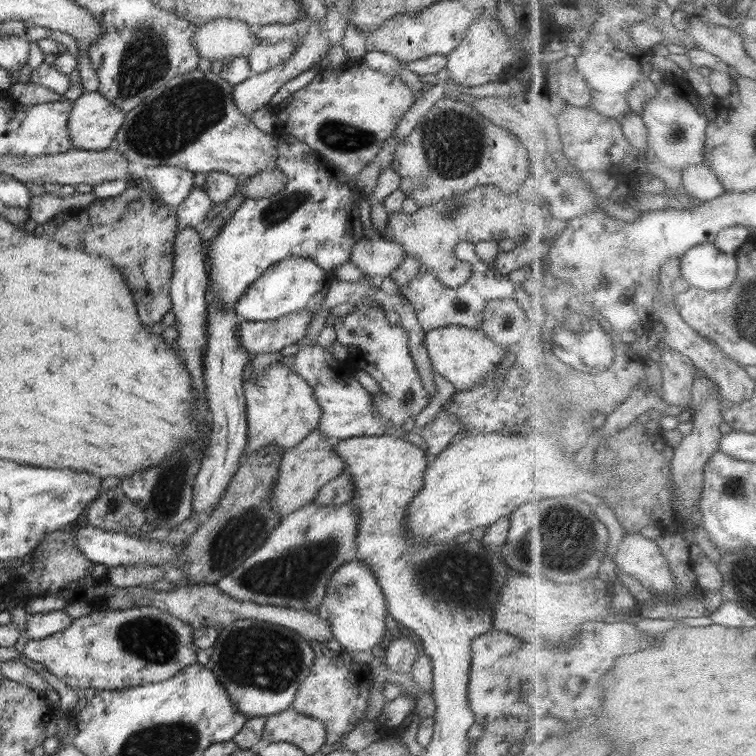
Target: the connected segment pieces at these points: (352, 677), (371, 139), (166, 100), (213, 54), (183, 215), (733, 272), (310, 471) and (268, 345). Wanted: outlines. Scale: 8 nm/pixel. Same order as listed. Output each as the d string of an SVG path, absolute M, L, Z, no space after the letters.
M310 639L315 658L308 676L296 691L290 708L325 724L325 744L336 746L341 736L354 730L366 716L369 698L369 677L364 677L364 664L357 662L344 651L333 652L328 645Z
M346 62L346 64L332 69L321 68L310 83L292 93L292 95L288 96L276 106L273 106L273 112L275 116L278 117L276 132L293 135L296 139L306 143L313 151L316 151L322 157L327 158L333 166L344 172L344 175L356 178L363 167L368 164L370 165L373 162L384 141L392 136L392 132L394 132L398 122L400 122L402 116L404 116L404 113L412 106L412 104L414 104L416 98L413 96L410 85L403 82L400 79L400 76L392 76L384 72L378 72L377 70L370 68L370 66L364 62Z
M194 69L176 76L126 113L111 146L145 167L172 165L194 174L220 172L238 179L276 168L276 134L260 130L240 114L232 103L232 88L233 84L210 70Z
M220 17L199 26L192 36L199 57L227 62L248 54L259 40L252 34L252 28L242 21Z
M192 187L183 203L174 208L177 216L177 228L194 227L197 229L213 205L214 202L202 187Z
M706 242L691 248L681 258L682 274L694 288L704 291L729 289L737 279L739 260L718 245Z
M316 430L298 445L283 452L279 471L270 494L270 515L279 514L280 517L313 503L318 491L331 480L345 472L345 462L326 444L324 435Z
M323 304L317 310L300 310L280 316L276 320L264 322L242 321L237 328L239 343L250 354L261 355L267 352L280 352L285 346L296 344L298 340L306 336L308 324L310 324L312 317L321 307L324 307Z

